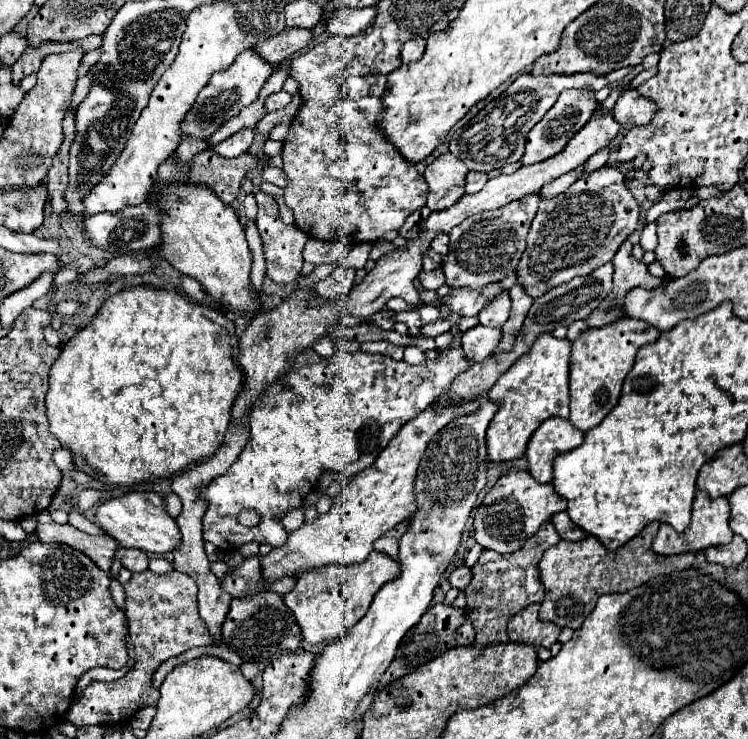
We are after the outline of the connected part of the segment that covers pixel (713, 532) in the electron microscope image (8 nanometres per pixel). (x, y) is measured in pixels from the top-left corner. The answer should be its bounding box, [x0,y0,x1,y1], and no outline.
[652,490,732,556]

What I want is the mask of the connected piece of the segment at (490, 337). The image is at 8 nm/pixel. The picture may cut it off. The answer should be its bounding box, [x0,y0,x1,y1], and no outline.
[462,326,502,364]

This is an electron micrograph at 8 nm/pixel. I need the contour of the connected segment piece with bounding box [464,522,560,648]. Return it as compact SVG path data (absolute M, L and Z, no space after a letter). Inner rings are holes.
M544 522L540 530L534 536L530 536L530 540L526 540L526 544L516 552L510 554L498 554L494 550L482 552L478 562L472 566L472 582L464 590L468 606L474 606L474 610L468 610L468 618L472 620L476 632L472 644L474 648L508 642L506 636L508 620L528 604L544 600L544 584L538 578L538 560L548 548L556 546L558 542L560 542L560 534L556 532L554 524Z

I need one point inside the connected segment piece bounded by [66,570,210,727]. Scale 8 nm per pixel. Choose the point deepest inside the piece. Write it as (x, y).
(161, 608)

